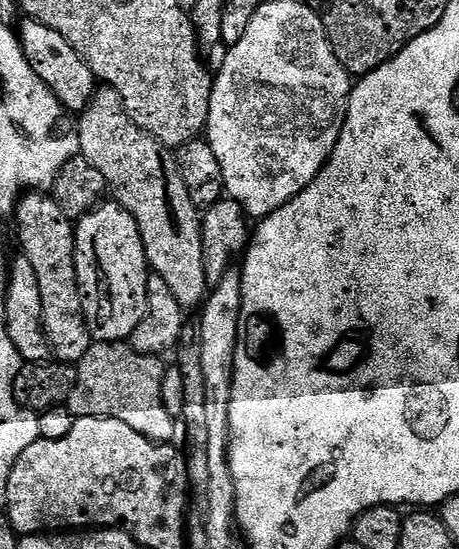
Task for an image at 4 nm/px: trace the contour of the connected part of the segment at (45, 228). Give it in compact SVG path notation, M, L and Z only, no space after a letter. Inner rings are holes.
M30 191L19 200L16 206L18 217L18 241L22 244L21 252L36 267L36 275L40 279L40 299L42 300L42 326L50 344L51 354L59 361L77 363L88 355L92 344L90 326L86 324L86 316L82 310L82 296L76 275L74 262L74 231L75 222L55 203L53 196L46 191Z

